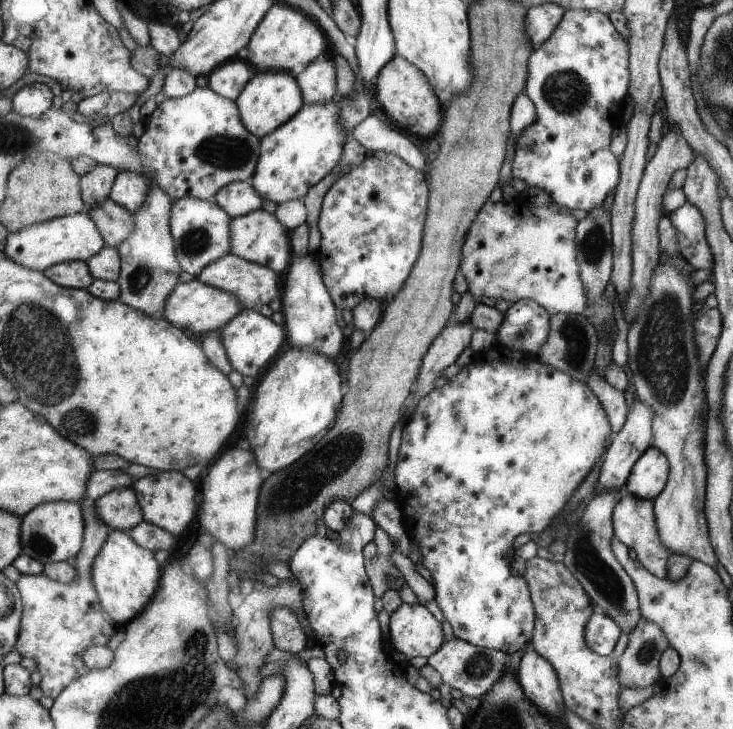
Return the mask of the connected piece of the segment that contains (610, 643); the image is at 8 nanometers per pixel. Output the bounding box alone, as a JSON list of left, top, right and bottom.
[584,609,621,657]

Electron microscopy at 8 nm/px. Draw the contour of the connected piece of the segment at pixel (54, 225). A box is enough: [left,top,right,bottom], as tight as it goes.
[3,212,104,272]

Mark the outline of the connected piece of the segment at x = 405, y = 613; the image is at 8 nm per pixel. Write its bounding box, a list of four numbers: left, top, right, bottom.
[387,603,443,658]

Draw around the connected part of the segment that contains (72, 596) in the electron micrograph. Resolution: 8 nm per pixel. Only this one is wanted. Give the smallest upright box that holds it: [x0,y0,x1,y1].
[12,502,118,699]

